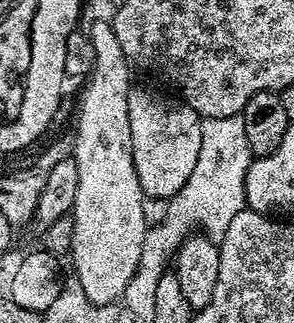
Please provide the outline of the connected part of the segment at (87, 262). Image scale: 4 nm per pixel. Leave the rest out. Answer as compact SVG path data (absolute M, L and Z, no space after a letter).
M108 21L97 22L87 30L93 49L92 71L79 94L79 105L75 110L77 139L73 142L71 157L79 168L79 192L75 192L75 204L71 211L73 220L73 239L69 254L73 258L73 274L76 285L87 296L89 302L102 306L115 302L125 295L127 284L139 268L143 256L143 240L147 229L145 205L147 199L144 189L139 184L139 176L133 163L133 145L131 144L131 116L127 108L127 92L131 85L129 61L119 48L119 39L115 36Z

